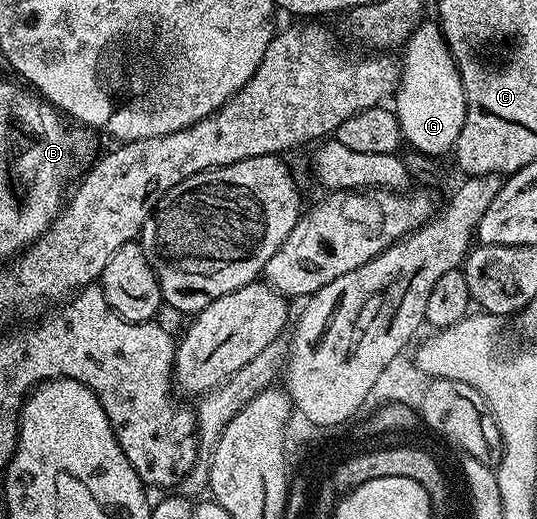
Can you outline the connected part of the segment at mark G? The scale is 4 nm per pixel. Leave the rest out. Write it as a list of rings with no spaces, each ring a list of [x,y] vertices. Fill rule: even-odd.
[[[435,22],[420,24],[415,33],[408,38],[407,43],[402,45],[402,52],[403,60],[401,56],[399,86],[395,89],[393,97],[393,111],[395,117],[399,119],[403,139],[414,151],[423,152],[429,157],[440,158],[439,156],[445,155],[446,152],[448,155],[455,147],[467,117],[465,86],[461,82],[459,68],[455,65],[455,54],[449,50],[439,25]]]

